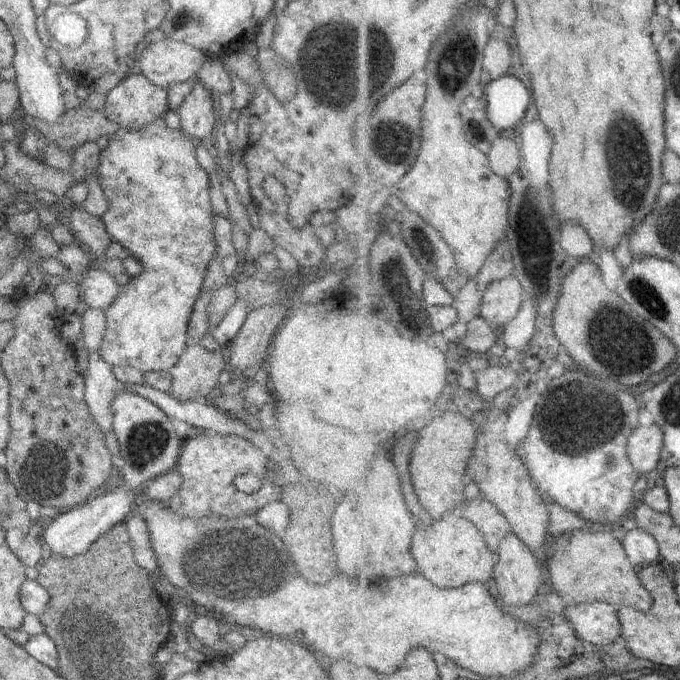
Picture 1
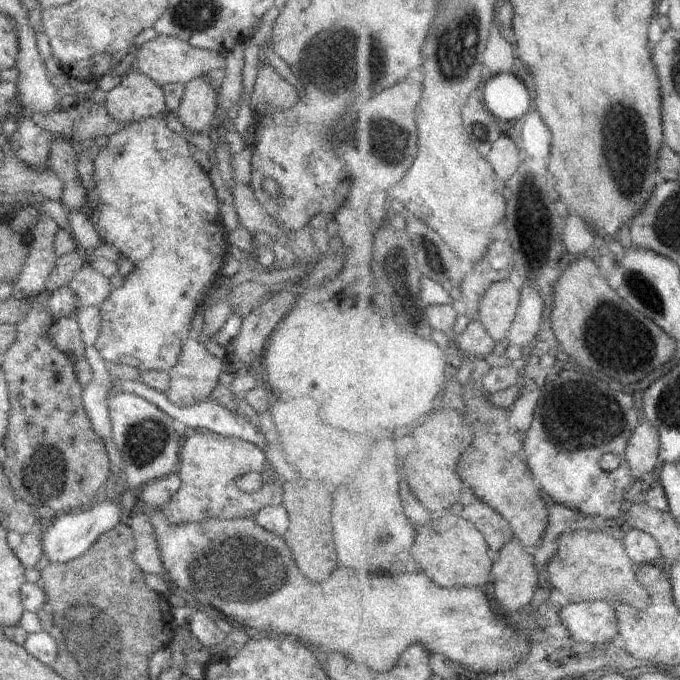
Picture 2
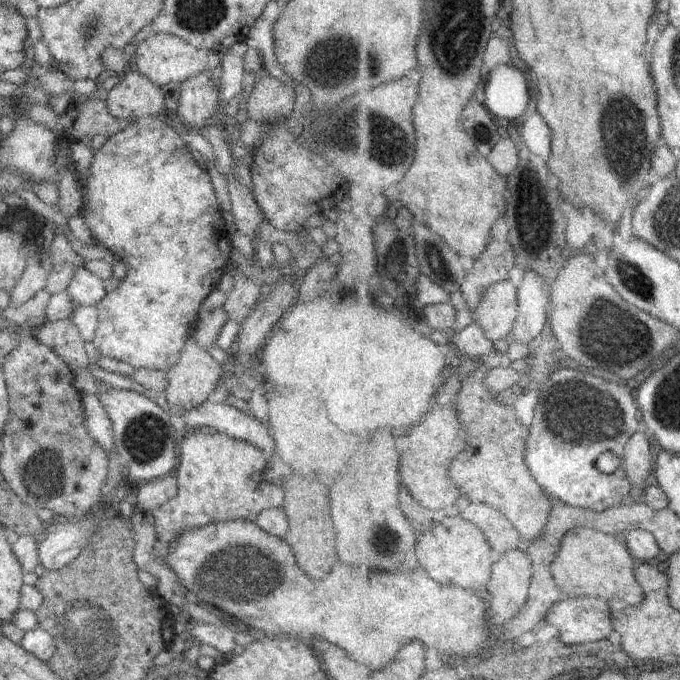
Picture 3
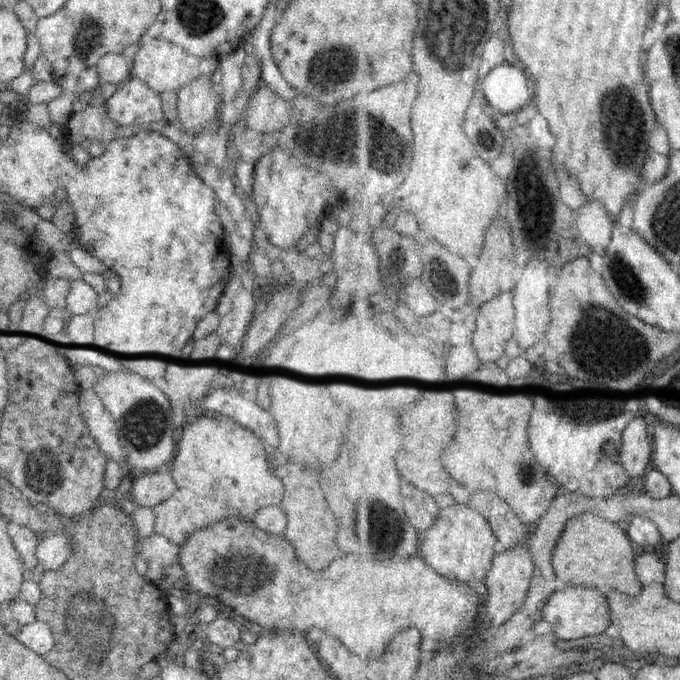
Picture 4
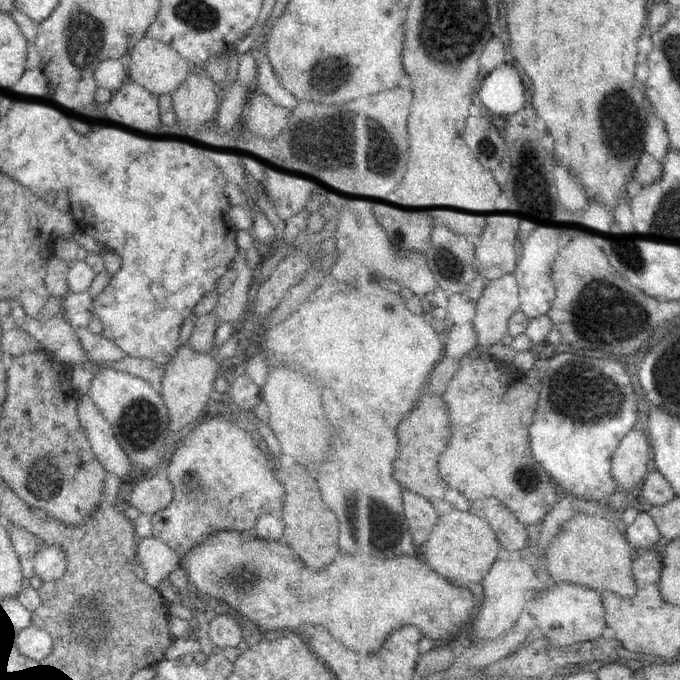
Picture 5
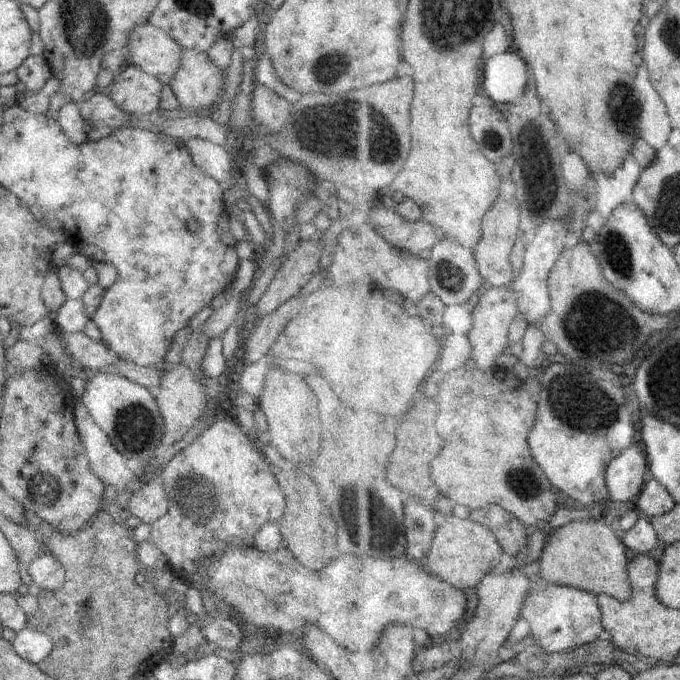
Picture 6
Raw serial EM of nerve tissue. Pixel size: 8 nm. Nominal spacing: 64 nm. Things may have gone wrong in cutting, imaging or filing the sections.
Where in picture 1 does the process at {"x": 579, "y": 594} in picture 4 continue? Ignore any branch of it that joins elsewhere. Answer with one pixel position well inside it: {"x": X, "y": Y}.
{"x": 598, "y": 624}

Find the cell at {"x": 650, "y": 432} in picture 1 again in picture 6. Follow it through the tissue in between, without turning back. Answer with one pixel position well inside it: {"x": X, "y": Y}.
{"x": 628, "y": 477}

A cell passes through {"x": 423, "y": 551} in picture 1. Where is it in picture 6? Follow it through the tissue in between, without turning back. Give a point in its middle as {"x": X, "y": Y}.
{"x": 464, "y": 552}

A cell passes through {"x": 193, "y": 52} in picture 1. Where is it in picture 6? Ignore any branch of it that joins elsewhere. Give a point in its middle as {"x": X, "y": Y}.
{"x": 150, "y": 49}

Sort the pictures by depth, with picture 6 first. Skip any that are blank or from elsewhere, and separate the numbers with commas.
6, 5, 4, 3, 2, 1

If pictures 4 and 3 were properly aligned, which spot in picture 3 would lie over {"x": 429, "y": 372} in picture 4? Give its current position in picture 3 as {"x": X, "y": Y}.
{"x": 431, "y": 355}

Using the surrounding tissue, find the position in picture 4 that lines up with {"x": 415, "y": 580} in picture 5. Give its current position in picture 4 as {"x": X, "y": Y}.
{"x": 415, "y": 578}

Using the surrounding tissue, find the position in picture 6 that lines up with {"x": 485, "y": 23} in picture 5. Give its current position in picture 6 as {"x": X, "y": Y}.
{"x": 487, "y": 15}

